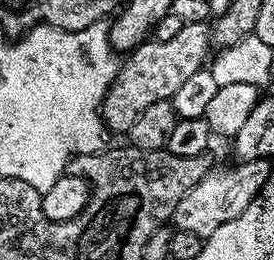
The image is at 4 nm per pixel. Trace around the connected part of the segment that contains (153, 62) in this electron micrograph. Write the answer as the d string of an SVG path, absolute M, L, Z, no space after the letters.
M207 22L186 23L182 30L174 37L169 37L167 41L158 41L149 38L143 43L139 43L135 49L127 52L128 60L119 64L114 81L104 98L104 104L101 107L101 114L104 117L105 128L109 132L120 131L126 133L134 121L149 105L154 105L154 101L171 101L174 92L180 88L194 73L198 73L204 66L204 58L208 55L208 47L213 44L212 32Z

